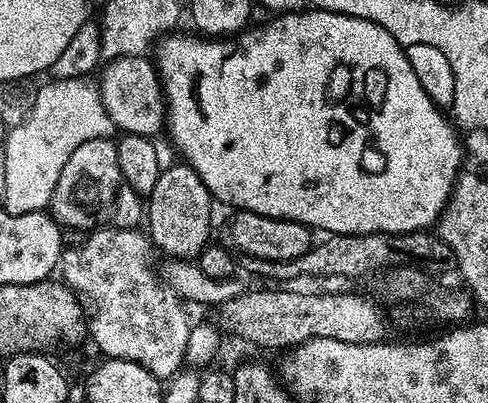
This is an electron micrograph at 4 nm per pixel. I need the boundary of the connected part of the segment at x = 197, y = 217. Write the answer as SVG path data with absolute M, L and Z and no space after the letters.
M168 165L157 180L153 192L145 202L145 230L156 251L164 250L171 258L195 260L211 237L211 206L213 199L205 188L201 176L192 166Z

